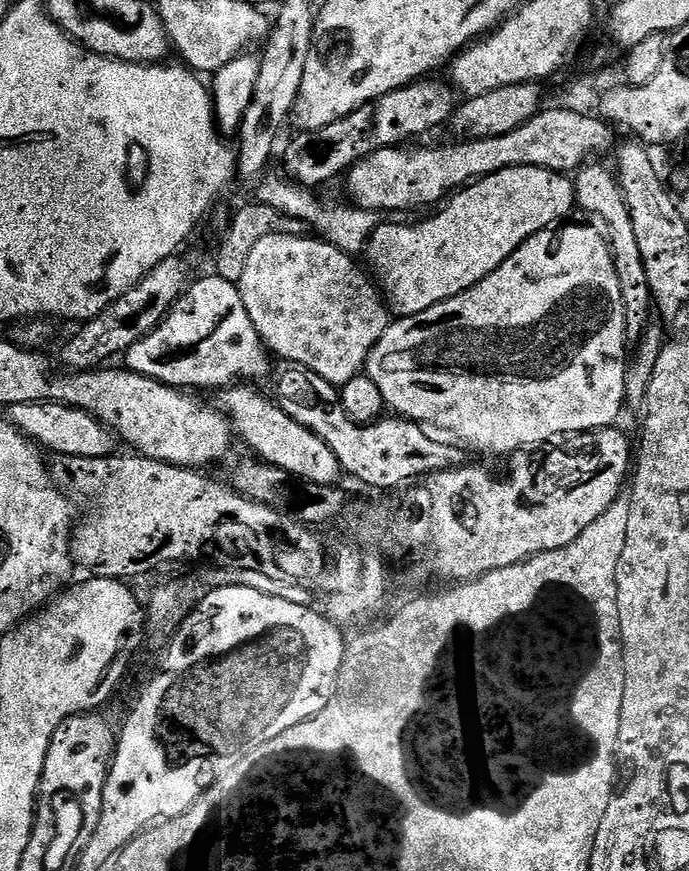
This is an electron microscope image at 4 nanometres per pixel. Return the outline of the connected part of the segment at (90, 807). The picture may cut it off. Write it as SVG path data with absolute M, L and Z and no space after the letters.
M81 714L66 718L58 730L54 730L54 738L50 742L50 750L46 754L46 766L42 766L42 778L40 779L40 796L60 796L63 792L69 792L76 796L80 803L80 812L84 815L85 833L90 834L98 826L102 818L102 798L104 787L108 781L108 770L112 767L112 758L116 754L116 742L118 739L117 729L100 714Z

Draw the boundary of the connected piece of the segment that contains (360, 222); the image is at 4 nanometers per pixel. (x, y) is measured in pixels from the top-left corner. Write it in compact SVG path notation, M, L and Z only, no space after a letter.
M267 173L258 183L255 199L264 205L270 205L274 210L303 222L319 239L327 241L344 253L358 256L365 251L372 232L382 222L381 213L366 211L356 205L330 198L320 198L313 189L291 182L283 175Z

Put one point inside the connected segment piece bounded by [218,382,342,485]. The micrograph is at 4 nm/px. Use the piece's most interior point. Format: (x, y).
(277, 439)

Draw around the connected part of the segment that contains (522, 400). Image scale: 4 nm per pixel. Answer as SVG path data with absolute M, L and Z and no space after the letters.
M565 223L557 240L552 240L552 232L537 232L521 244L520 249L496 272L491 272L482 282L470 290L460 292L454 298L444 300L438 306L422 310L422 314L402 316L393 319L376 343L376 348L368 355L366 374L382 390L382 398L397 417L414 420L421 425L433 424L436 428L445 428L453 432L460 440L465 440L472 448L480 452L493 452L496 456L507 457L519 453L520 448L531 444L547 445L551 436L564 436L567 432L579 434L592 432L595 428L610 428L617 423L620 411L624 408L624 379L628 376L628 364L624 361L624 311L622 310L622 290L618 286L618 274L614 270L612 249L605 233L599 227L587 228L584 224Z

